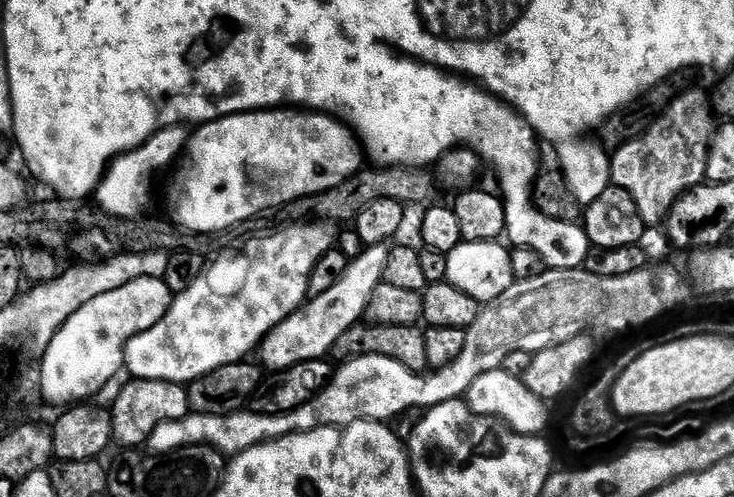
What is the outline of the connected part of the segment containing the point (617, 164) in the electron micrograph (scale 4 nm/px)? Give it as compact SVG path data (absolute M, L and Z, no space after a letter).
M700 88L675 97L672 105L639 136L625 140L612 156L612 183L631 193L649 221L663 221L679 196L705 183L718 135L712 100Z

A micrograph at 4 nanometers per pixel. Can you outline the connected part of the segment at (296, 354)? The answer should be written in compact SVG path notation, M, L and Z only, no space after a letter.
M385 243L369 246L363 249L362 252L357 259L355 257L349 263L346 274L339 279L337 285L326 290L324 294L309 299L299 311L289 315L265 338L262 353L264 352L265 361L263 360L263 363L267 369L271 370L275 367L275 371L281 372L302 362L325 359L342 334L363 321L366 310L370 304L373 305L375 290L387 279L394 250L389 243Z

